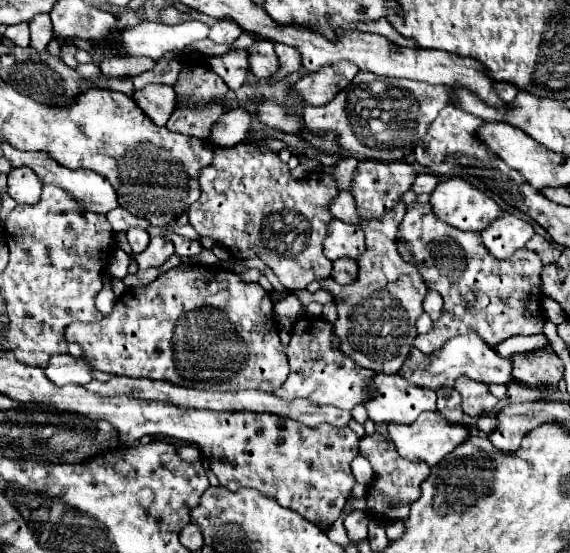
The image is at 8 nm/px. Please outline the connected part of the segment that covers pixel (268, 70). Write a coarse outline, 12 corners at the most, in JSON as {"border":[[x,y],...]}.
{"border":[[258,39],[248,53],[248,67],[268,79],[276,71],[274,45]]}

